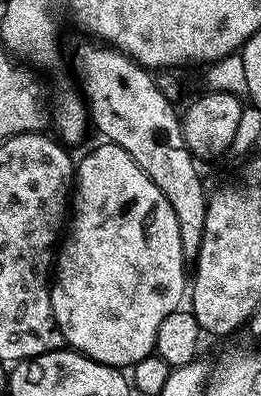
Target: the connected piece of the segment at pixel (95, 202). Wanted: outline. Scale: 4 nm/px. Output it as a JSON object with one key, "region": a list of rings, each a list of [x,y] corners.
{"region":[[[103,141],[101,145],[95,150],[88,151],[82,159],[79,157],[76,162],[76,181],[72,187],[72,217],[68,222],[68,233],[56,254],[50,299],[54,319],[62,333],[62,341],[69,349],[76,350],[86,358],[96,360],[105,366],[133,368],[137,362],[155,353],[156,332],[160,332],[160,324],[164,324],[164,316],[168,316],[168,312],[179,309],[183,305],[182,297],[185,294],[187,297],[188,294],[188,259],[184,256],[180,244],[180,224],[176,224],[176,212],[172,212],[172,204],[168,204],[164,192],[160,192],[160,188],[156,188],[156,184],[148,180],[140,164],[136,164],[136,160],[132,160],[132,156],[124,152],[124,148],[108,141]]]}

